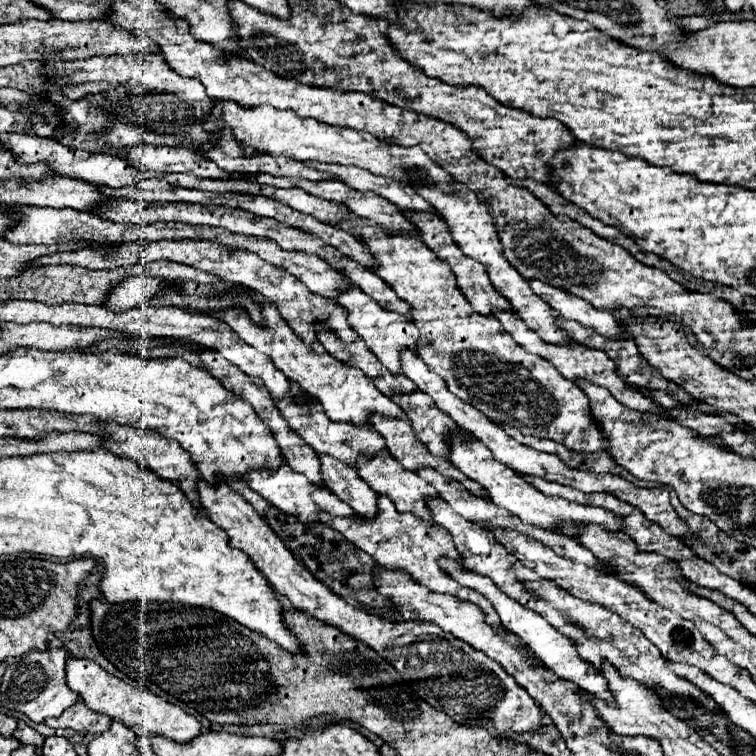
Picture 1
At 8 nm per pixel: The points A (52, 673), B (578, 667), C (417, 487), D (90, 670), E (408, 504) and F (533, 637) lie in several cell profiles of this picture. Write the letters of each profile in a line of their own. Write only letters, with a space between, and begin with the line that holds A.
A
B F
C E
D

